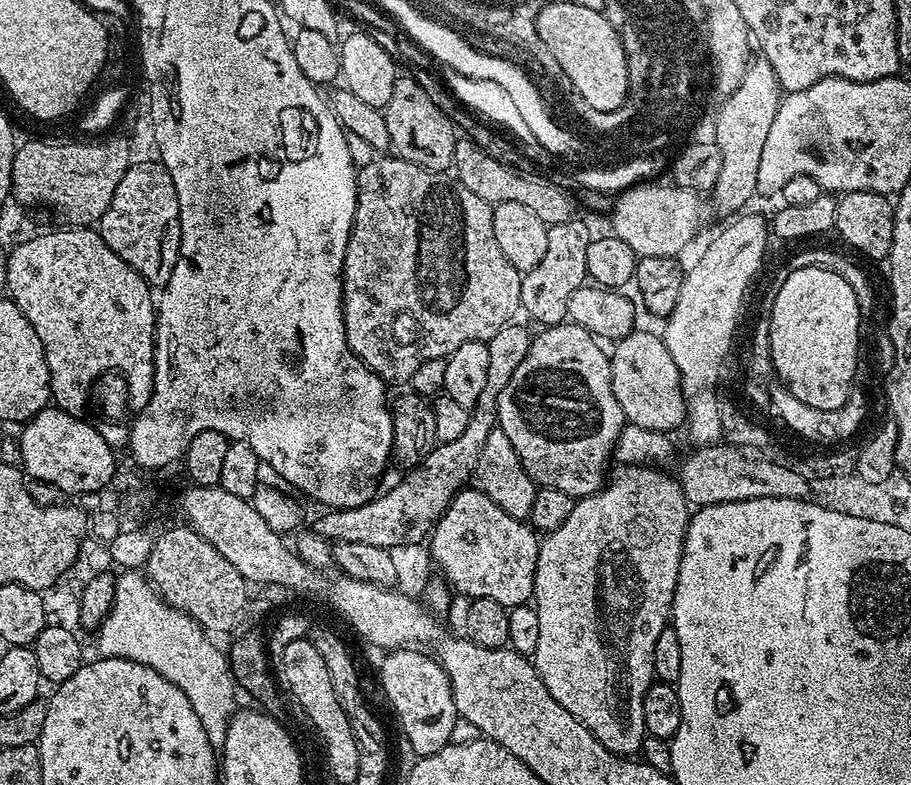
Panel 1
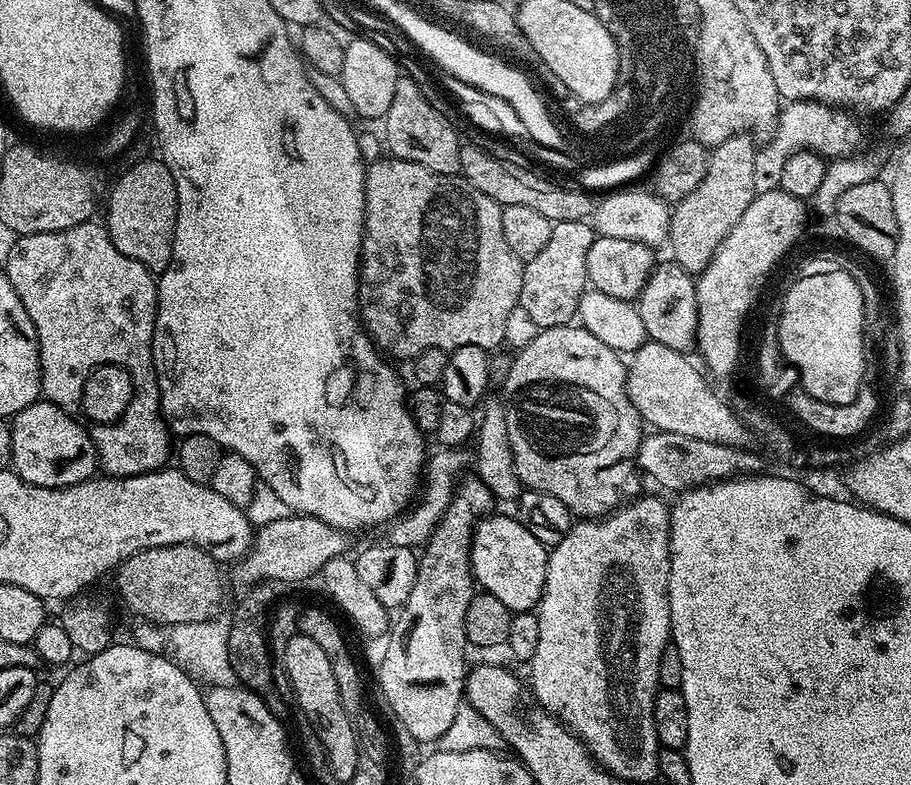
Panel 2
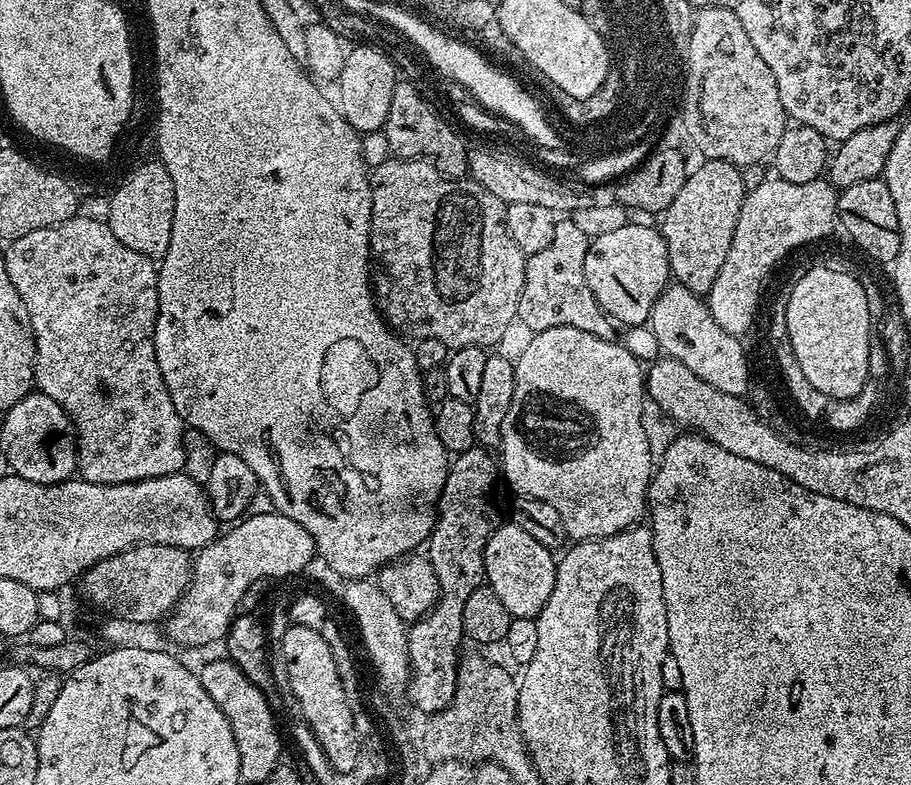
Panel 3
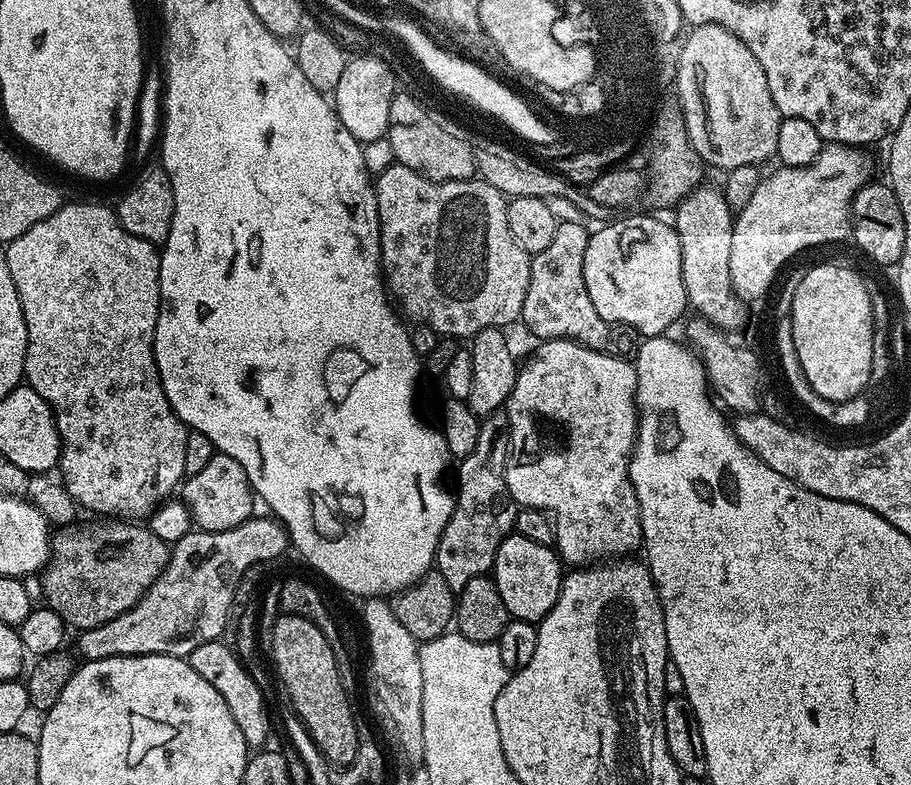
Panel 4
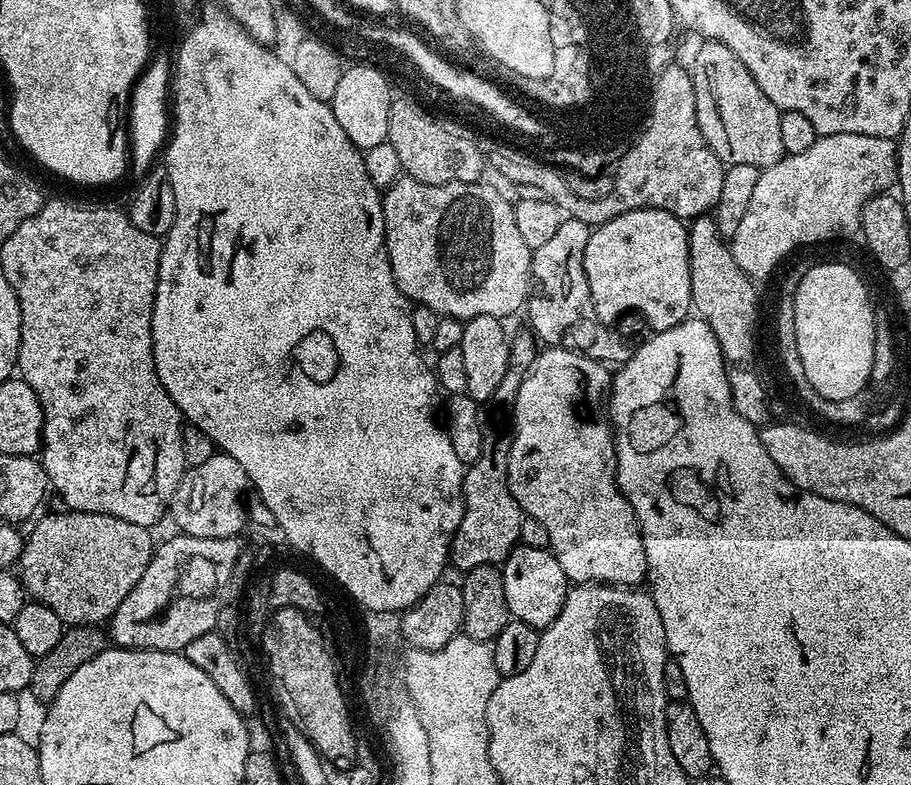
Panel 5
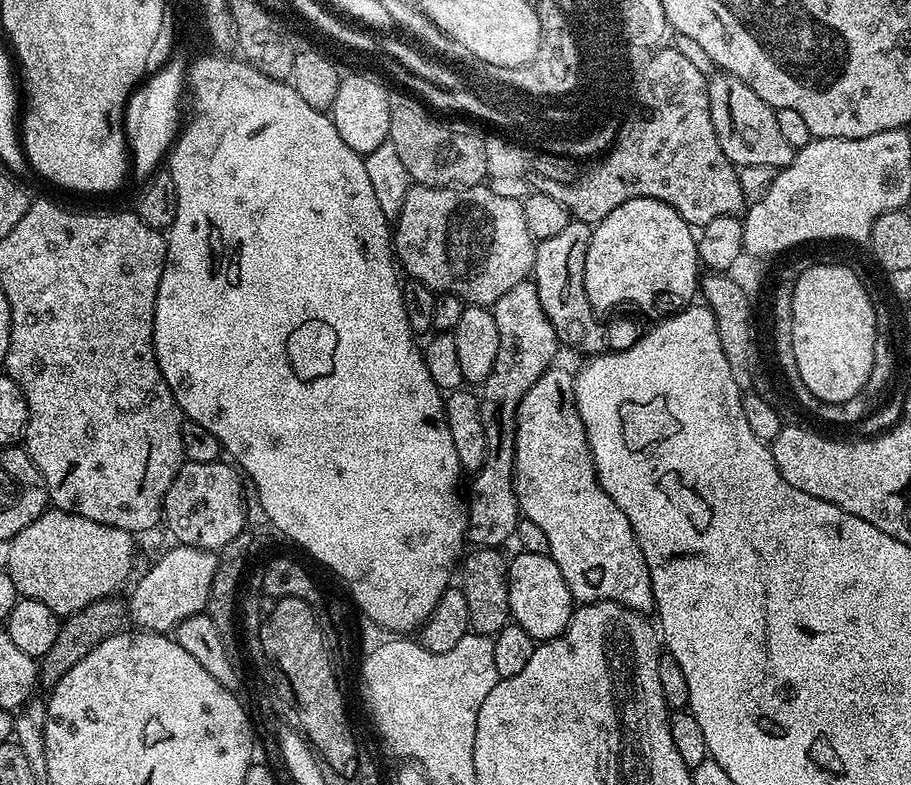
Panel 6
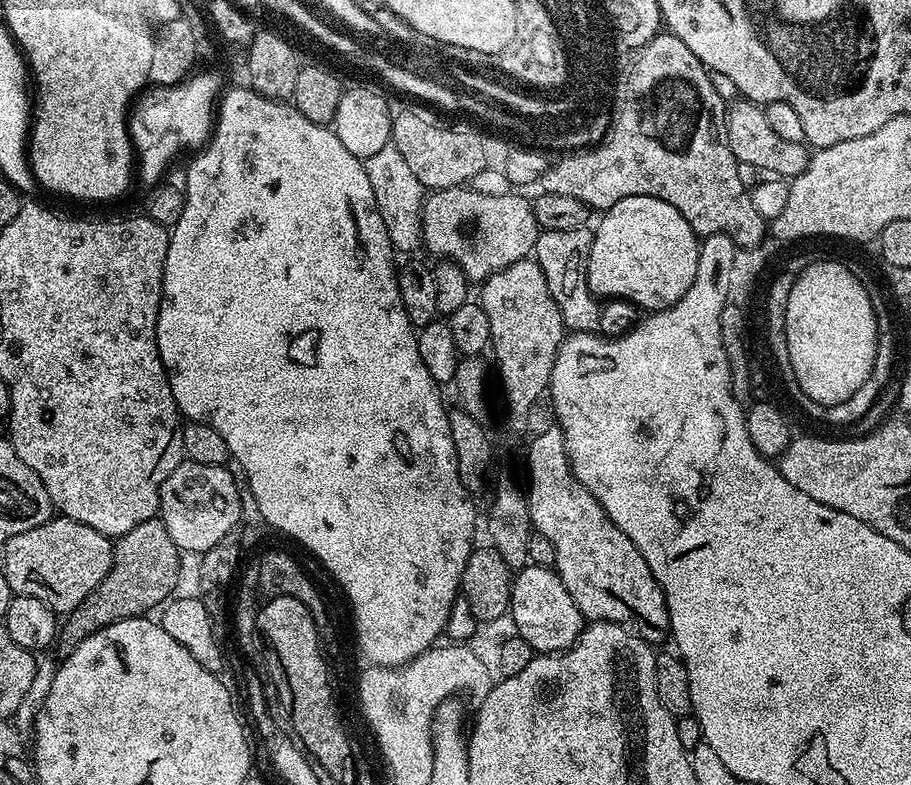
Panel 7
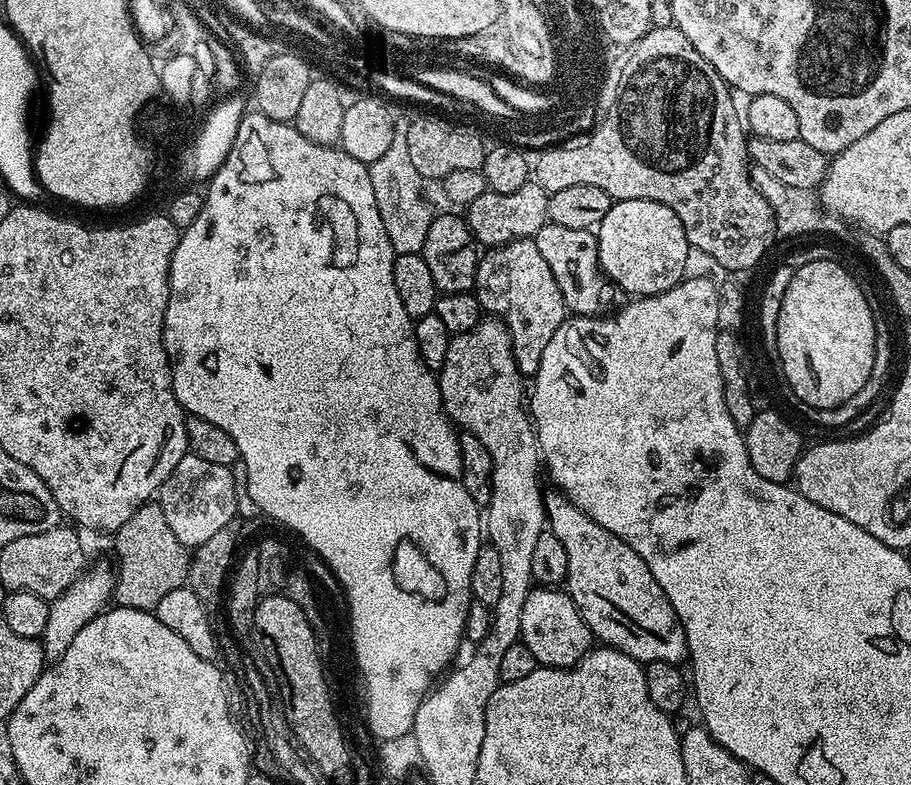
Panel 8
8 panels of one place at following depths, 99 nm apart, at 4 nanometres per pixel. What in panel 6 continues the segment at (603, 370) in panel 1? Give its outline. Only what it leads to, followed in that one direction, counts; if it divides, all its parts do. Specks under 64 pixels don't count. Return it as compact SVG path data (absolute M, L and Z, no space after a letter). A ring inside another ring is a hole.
M553 366L526 390L522 402L516 411L516 457L514 458L514 478L512 487L516 490L516 501L520 504L523 519L535 522L546 534L550 542L548 555L562 570L566 586L573 601L580 604L594 602L618 602L631 612L648 614L656 607L650 570L646 558L636 541L634 530L614 506L610 494L602 490L596 480L596 467L588 449L588 439L584 433L582 420L576 412L574 403L574 376L564 368Z

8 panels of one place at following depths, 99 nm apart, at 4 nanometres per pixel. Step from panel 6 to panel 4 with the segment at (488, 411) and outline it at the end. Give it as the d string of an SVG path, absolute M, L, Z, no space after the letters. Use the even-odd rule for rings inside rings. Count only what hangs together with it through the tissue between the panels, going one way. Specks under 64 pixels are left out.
M503 411L485 416L480 422L478 446L464 460L459 461L460 473L454 483L456 505L446 530L436 547L435 571L446 578L454 590L462 589L470 578L488 576L496 560L498 546L513 535L518 505L506 486L506 466L510 447L508 417Z

